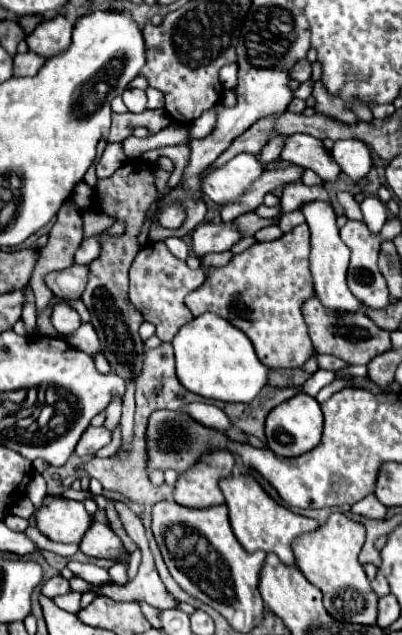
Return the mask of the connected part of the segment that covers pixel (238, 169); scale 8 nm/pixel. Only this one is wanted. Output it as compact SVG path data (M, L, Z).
M238 154L228 164L210 172L202 184L204 194L216 204L238 202L264 174L262 164L252 154Z

